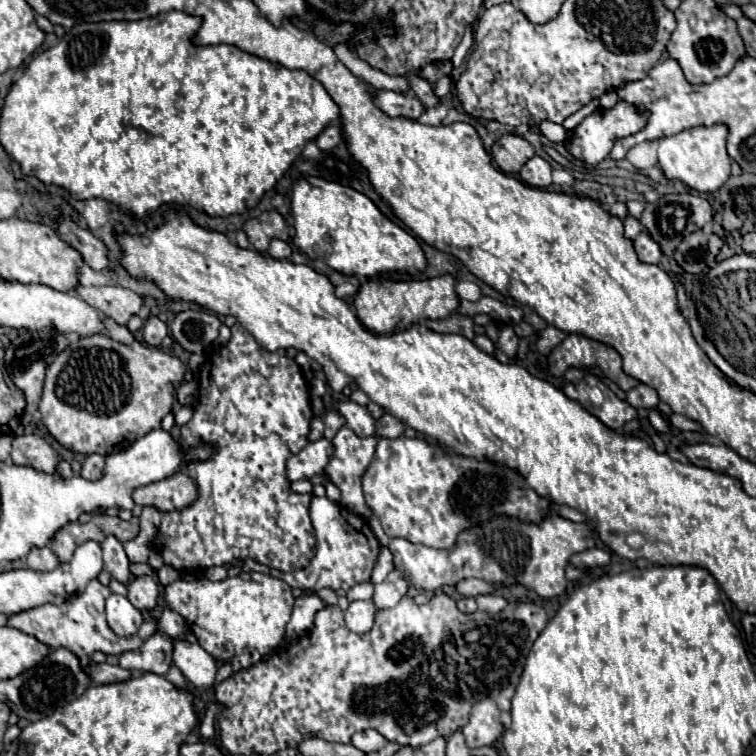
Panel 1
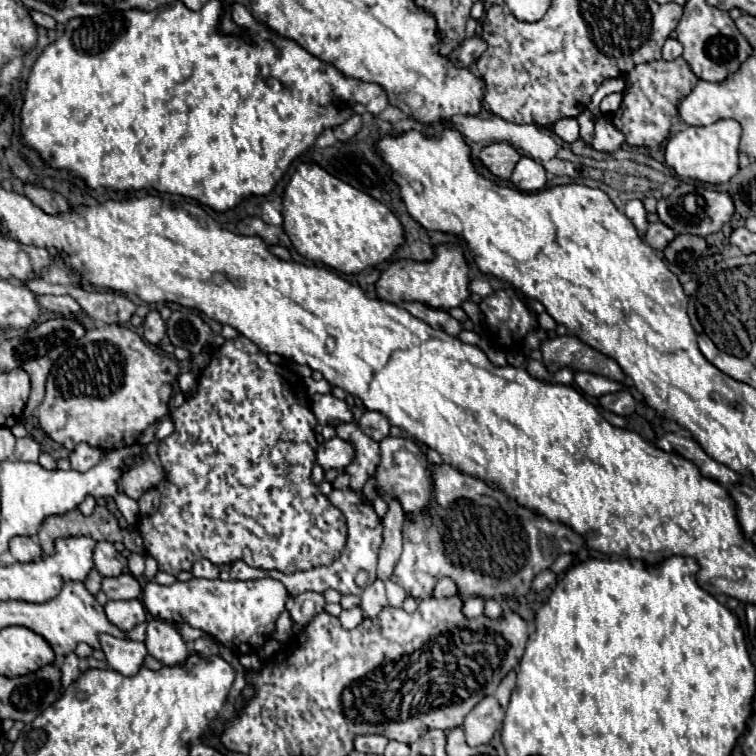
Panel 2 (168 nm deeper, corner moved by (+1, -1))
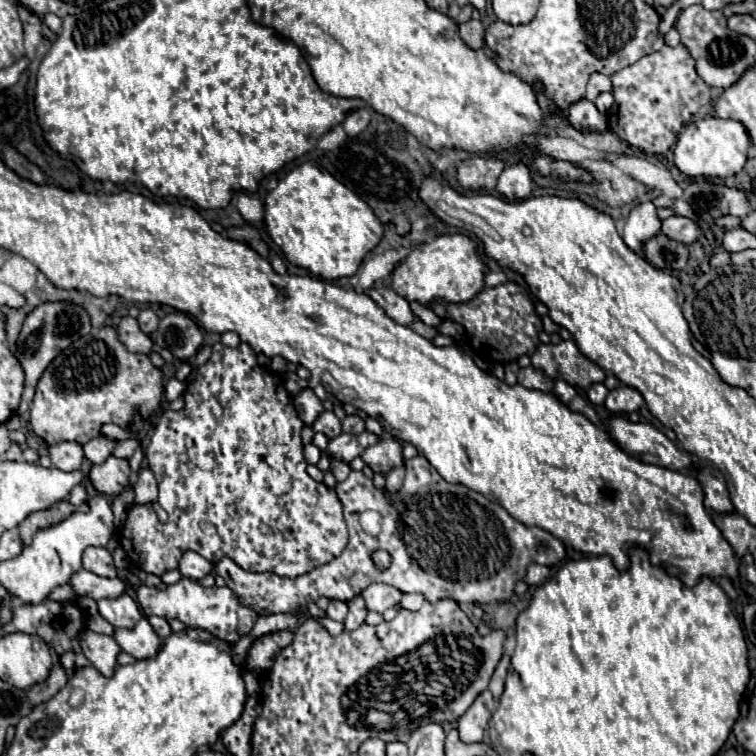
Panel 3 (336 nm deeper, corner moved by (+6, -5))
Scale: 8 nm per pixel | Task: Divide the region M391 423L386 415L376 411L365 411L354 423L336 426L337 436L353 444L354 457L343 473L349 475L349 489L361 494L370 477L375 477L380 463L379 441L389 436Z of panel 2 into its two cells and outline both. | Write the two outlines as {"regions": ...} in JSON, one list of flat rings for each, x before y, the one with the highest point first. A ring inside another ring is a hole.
{"regions":[[[365,411,357,424,365,435,372,437,376,442,382,441,390,433,390,421,386,418,386,415,376,411]],[[357,422,341,423,336,426,337,436,353,444,354,457,343,473,349,475,349,489,361,494,361,491,370,477,375,477,380,463,379,442,374,441,360,430]]]}

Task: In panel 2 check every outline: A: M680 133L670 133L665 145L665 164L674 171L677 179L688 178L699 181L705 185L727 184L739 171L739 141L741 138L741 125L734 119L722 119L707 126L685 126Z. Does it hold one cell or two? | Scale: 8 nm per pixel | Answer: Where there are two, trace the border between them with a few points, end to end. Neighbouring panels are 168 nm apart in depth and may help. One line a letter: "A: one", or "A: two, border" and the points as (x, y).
A: one

